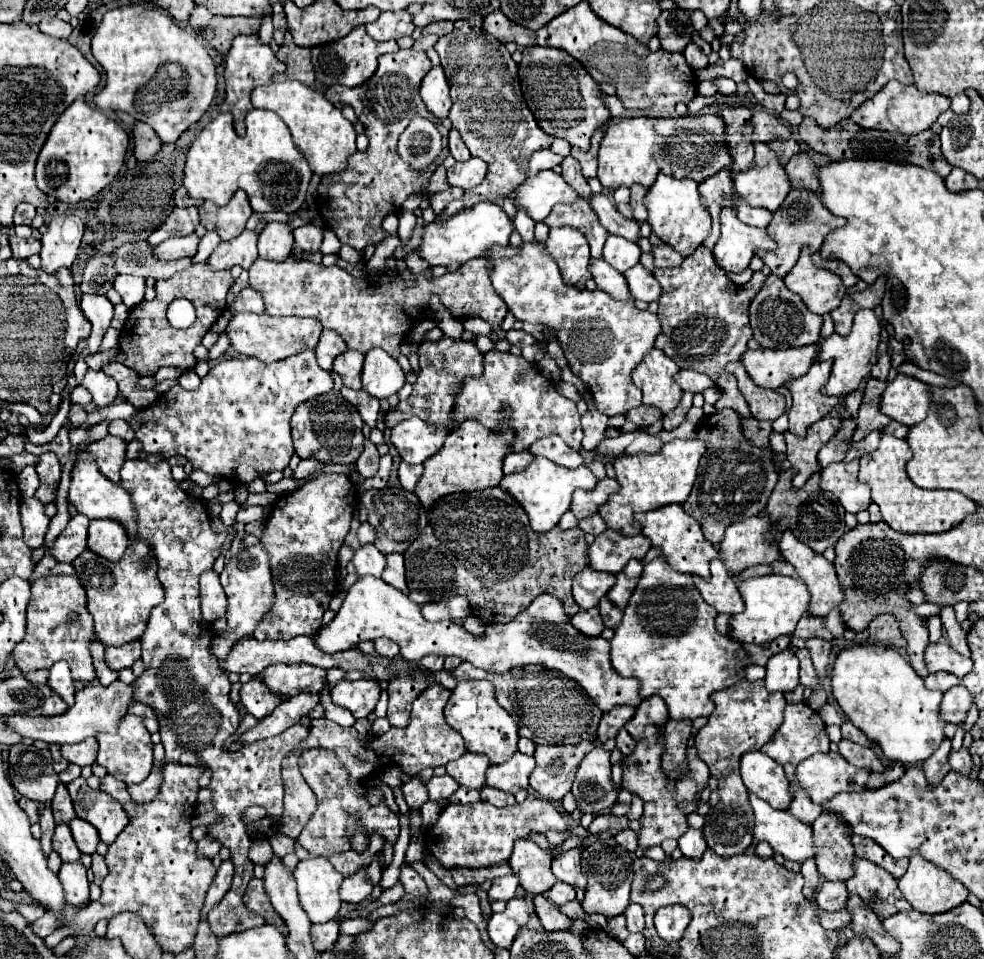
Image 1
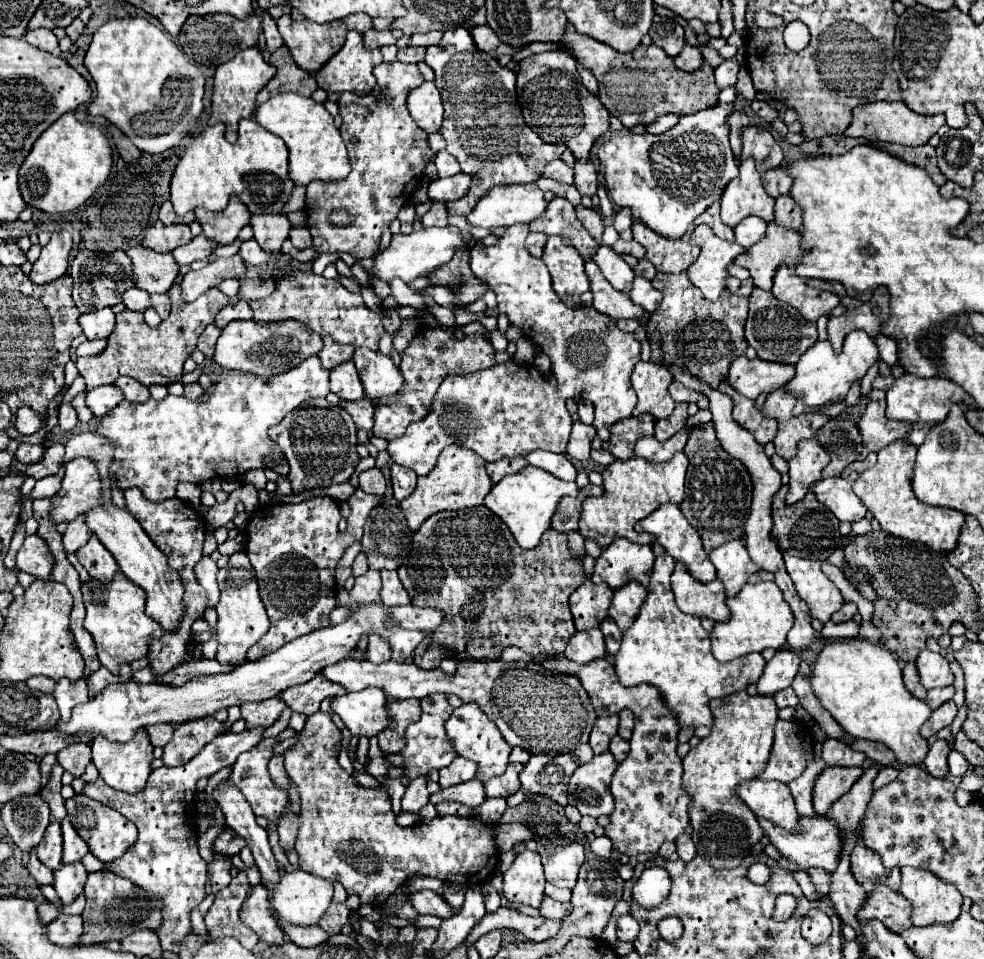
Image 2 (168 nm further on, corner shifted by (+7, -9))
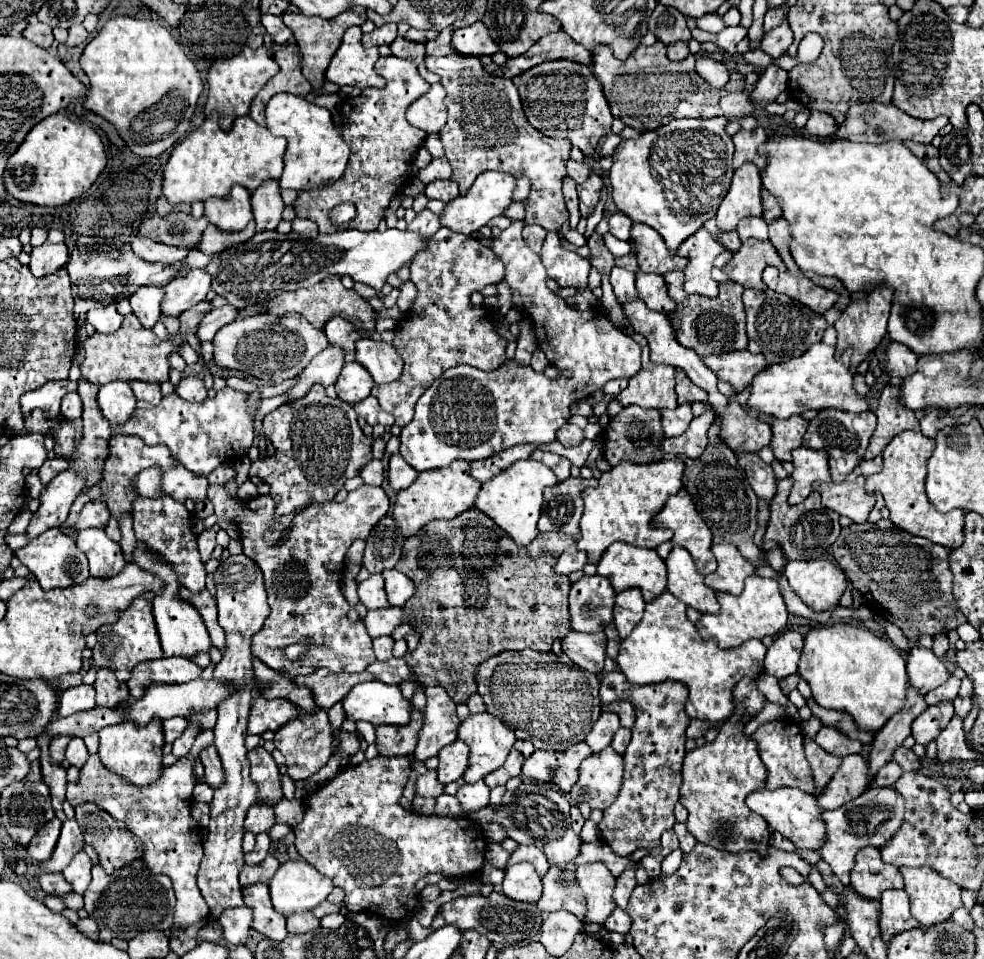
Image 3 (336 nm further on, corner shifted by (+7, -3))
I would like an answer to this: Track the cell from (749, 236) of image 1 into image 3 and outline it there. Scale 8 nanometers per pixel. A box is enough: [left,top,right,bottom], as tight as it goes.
[677,227,723,297]

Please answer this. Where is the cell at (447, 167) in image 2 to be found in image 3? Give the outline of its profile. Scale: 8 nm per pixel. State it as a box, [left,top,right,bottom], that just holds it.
[417,159,451,185]

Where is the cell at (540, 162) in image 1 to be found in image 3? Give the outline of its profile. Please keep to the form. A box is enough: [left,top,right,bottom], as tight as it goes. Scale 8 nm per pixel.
[567,159,593,183]

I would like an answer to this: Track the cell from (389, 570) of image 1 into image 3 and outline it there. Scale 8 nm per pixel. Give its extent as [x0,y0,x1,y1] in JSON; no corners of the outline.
[383,569,415,607]

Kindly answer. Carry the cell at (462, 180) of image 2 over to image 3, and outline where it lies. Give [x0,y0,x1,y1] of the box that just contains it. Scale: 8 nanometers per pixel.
[425,179,459,203]

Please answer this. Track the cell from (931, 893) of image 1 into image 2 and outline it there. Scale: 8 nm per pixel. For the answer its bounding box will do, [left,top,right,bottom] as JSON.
[899,867,961,925]

